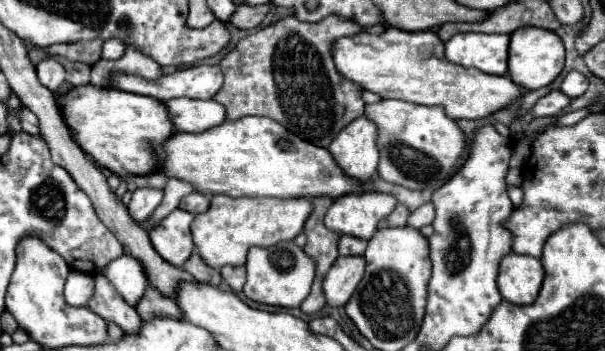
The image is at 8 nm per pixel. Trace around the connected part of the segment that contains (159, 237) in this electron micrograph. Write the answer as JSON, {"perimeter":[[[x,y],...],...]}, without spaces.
{"perimeter":[[[177,208],[167,218],[163,218],[157,228],[149,232],[153,248],[159,252],[163,260],[167,260],[173,266],[183,266],[195,250],[191,238],[193,218],[195,216],[191,212]]]}

